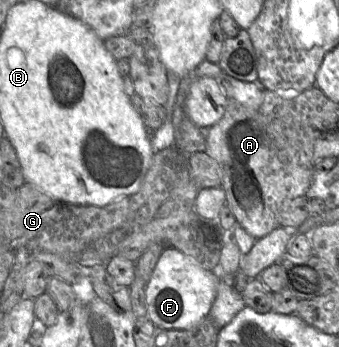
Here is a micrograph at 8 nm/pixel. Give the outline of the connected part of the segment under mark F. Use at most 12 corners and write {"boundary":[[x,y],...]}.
{"boundary":[[166,246],[145,287],[157,329],[209,316],[213,270]]}

